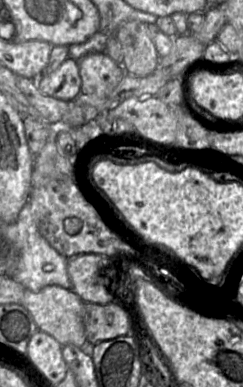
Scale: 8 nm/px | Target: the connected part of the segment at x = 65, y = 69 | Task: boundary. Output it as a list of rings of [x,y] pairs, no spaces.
[[[67,58],[58,69],[37,79],[38,90],[47,96],[69,102],[81,93],[77,61]]]

